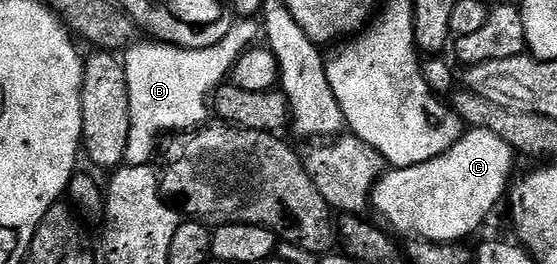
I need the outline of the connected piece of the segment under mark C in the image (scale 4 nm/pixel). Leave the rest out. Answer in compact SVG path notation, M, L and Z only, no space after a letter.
M478 127L465 130L464 136L446 153L413 167L385 170L372 189L371 210L373 212L376 210L385 219L383 222L397 236L412 235L408 237L426 243L459 244L464 241L460 239L470 238L487 221L488 214L495 209L496 202L503 195L505 198L510 187L510 180L513 178L512 158L514 158L512 147L502 137L498 137L498 133L492 133Z

